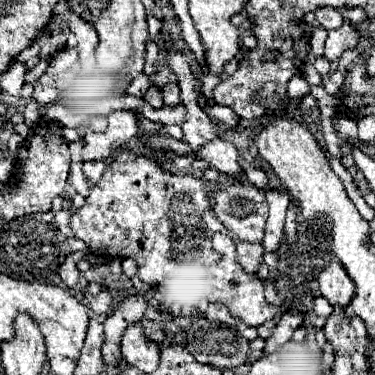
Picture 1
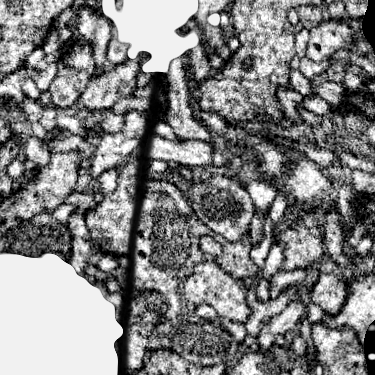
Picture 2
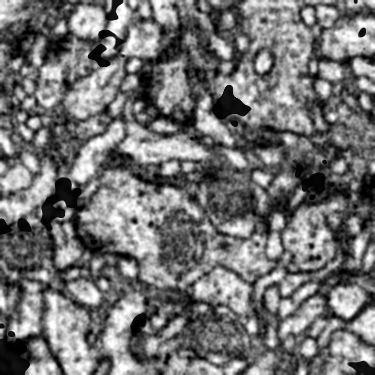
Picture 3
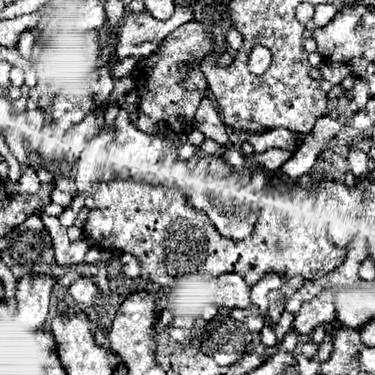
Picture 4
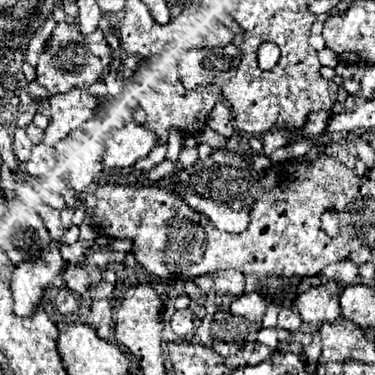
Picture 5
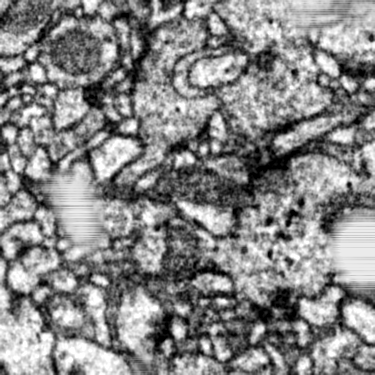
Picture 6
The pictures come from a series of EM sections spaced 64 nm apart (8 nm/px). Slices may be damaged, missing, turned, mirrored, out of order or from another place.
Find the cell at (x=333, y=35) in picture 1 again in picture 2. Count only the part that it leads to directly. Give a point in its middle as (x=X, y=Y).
(x=331, y=36)

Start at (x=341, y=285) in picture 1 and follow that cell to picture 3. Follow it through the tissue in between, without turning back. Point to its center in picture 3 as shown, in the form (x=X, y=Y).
(x=347, y=302)

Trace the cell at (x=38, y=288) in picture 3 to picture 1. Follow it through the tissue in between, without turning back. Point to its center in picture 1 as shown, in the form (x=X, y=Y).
(x=23, y=357)

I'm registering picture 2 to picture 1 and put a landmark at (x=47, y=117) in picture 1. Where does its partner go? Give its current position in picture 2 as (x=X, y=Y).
(x=63, y=117)

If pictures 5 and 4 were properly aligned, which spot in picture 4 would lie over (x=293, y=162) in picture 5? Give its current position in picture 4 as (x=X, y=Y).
(x=283, y=166)

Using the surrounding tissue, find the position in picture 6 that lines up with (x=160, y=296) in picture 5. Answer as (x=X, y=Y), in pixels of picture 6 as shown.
(x=155, y=301)

